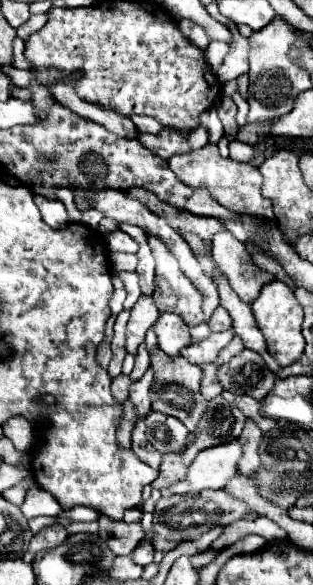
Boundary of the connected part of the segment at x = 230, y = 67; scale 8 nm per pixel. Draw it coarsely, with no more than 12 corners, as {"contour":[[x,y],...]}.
{"contour":[[234,33],[216,72],[221,83],[249,72],[250,44]]}

